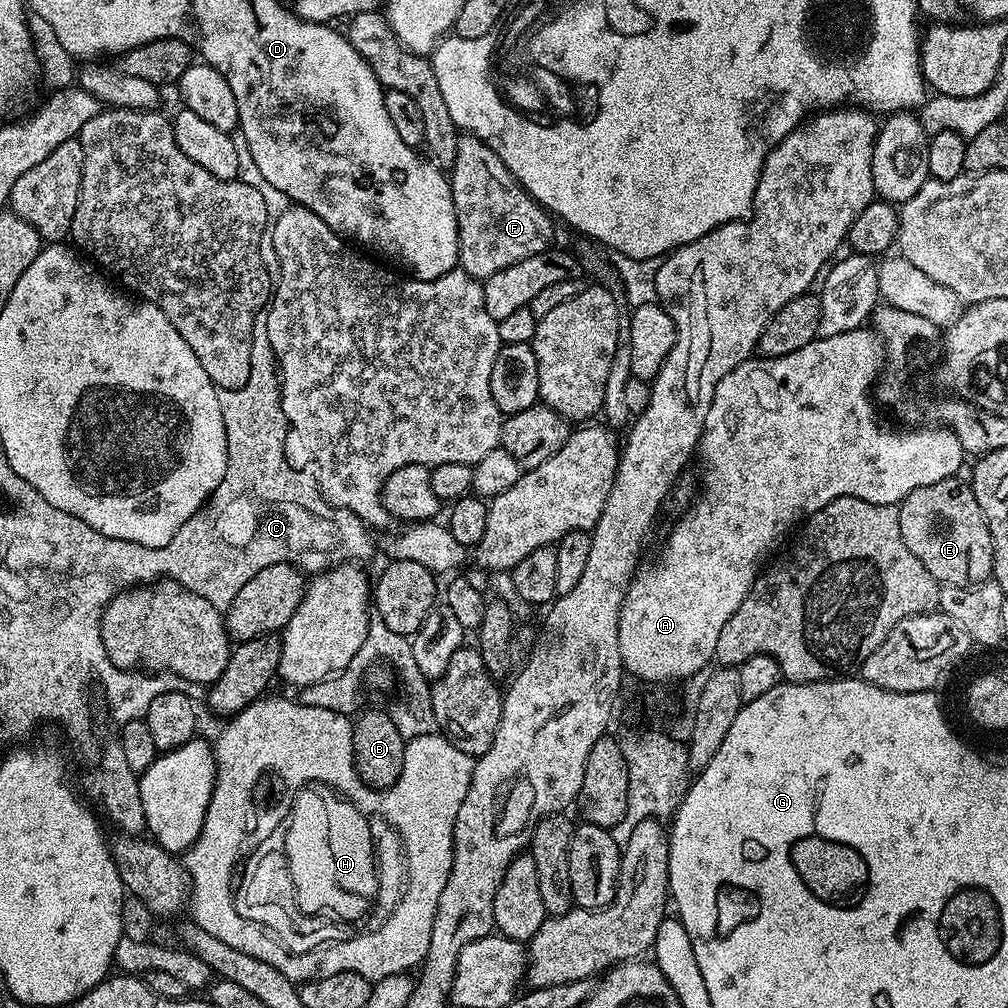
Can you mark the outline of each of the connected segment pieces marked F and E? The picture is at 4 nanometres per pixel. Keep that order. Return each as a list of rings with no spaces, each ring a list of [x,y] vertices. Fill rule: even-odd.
[[[461,135],[450,183],[458,222],[458,264],[475,280],[489,280],[498,270],[553,247],[553,217],[524,191],[502,158],[476,136]]]
[[[960,478],[934,482],[934,486],[922,486],[901,500],[900,529],[902,542],[910,546],[910,554],[930,570],[932,577],[941,585],[957,584],[968,586],[980,584],[992,576],[992,539],[986,518],[982,514],[982,506],[978,506],[978,498],[974,498],[971,483],[960,481]]]

